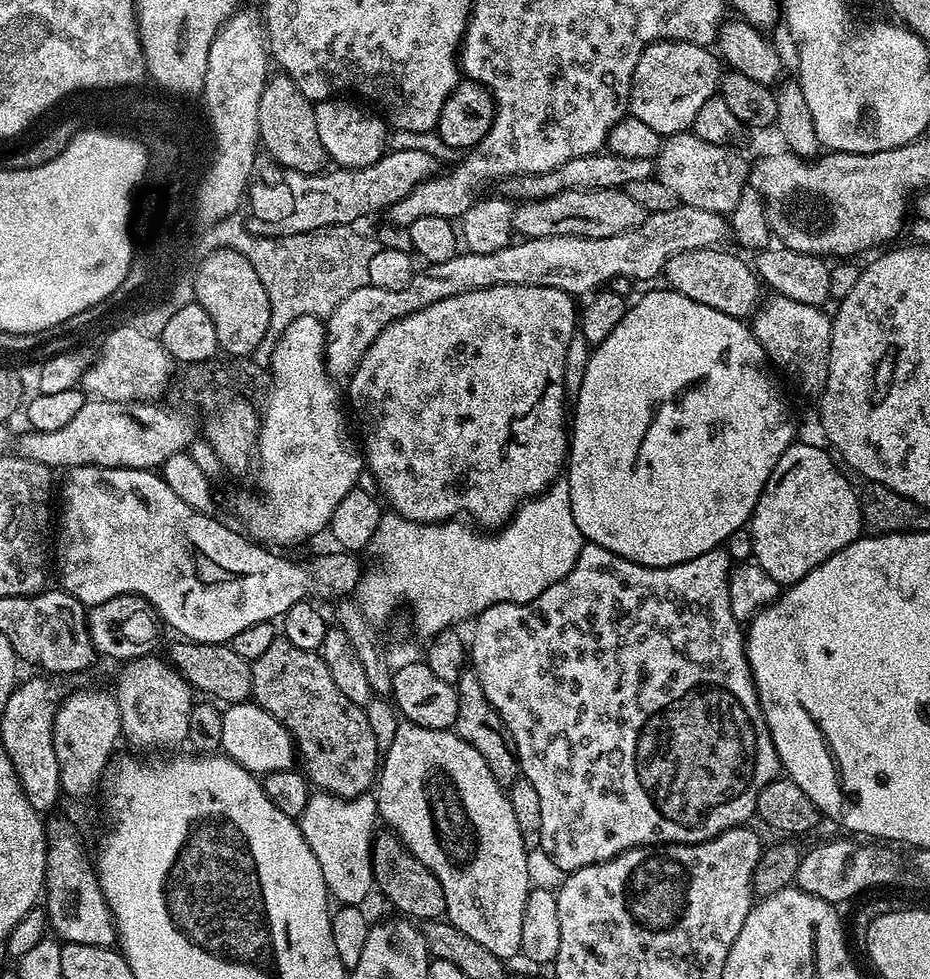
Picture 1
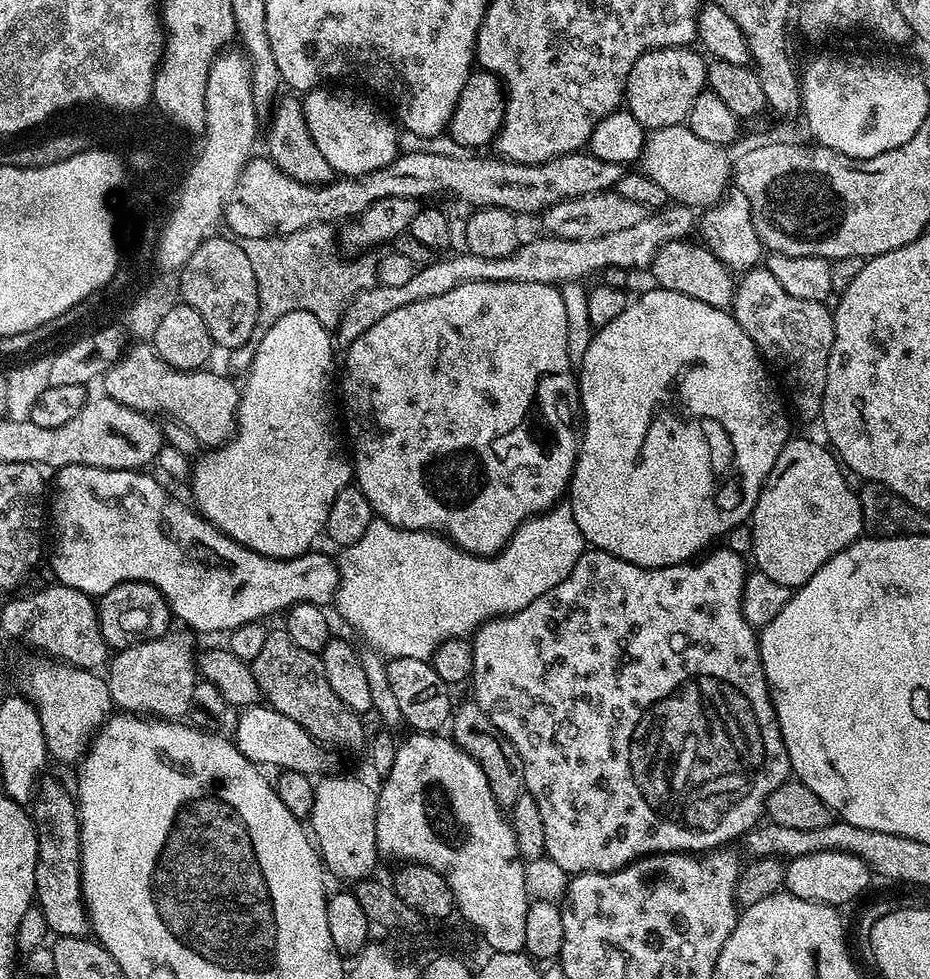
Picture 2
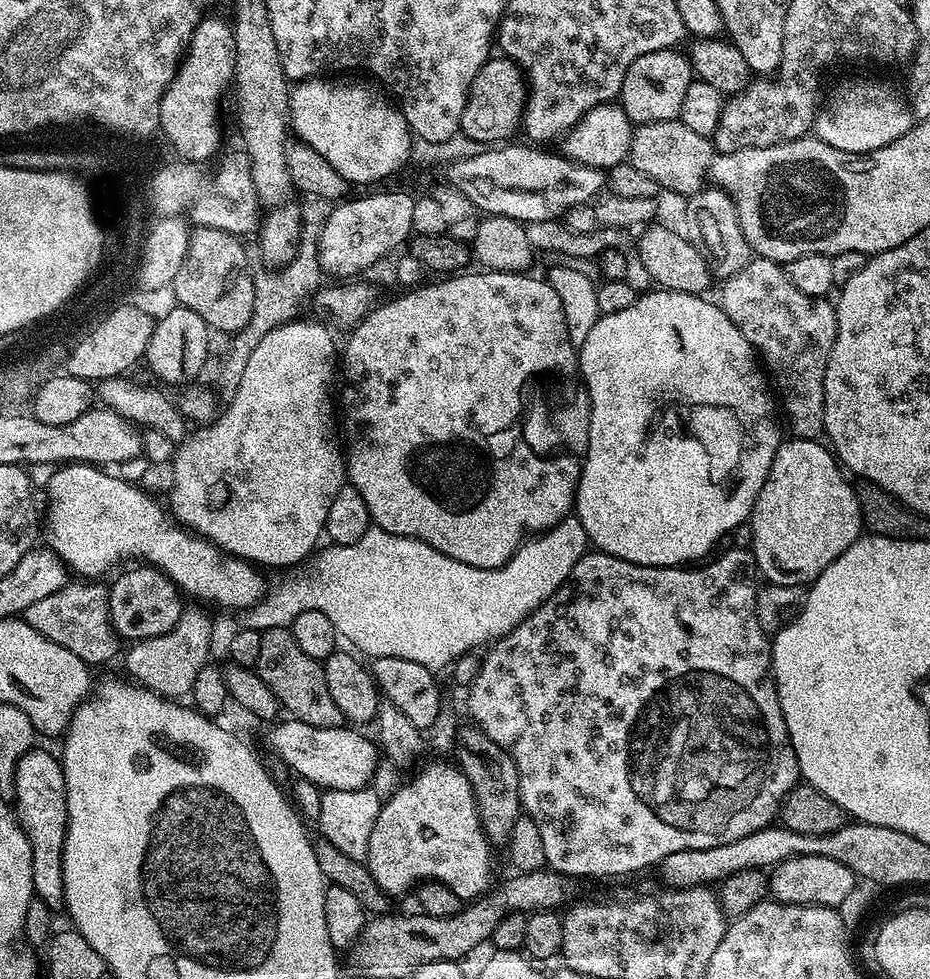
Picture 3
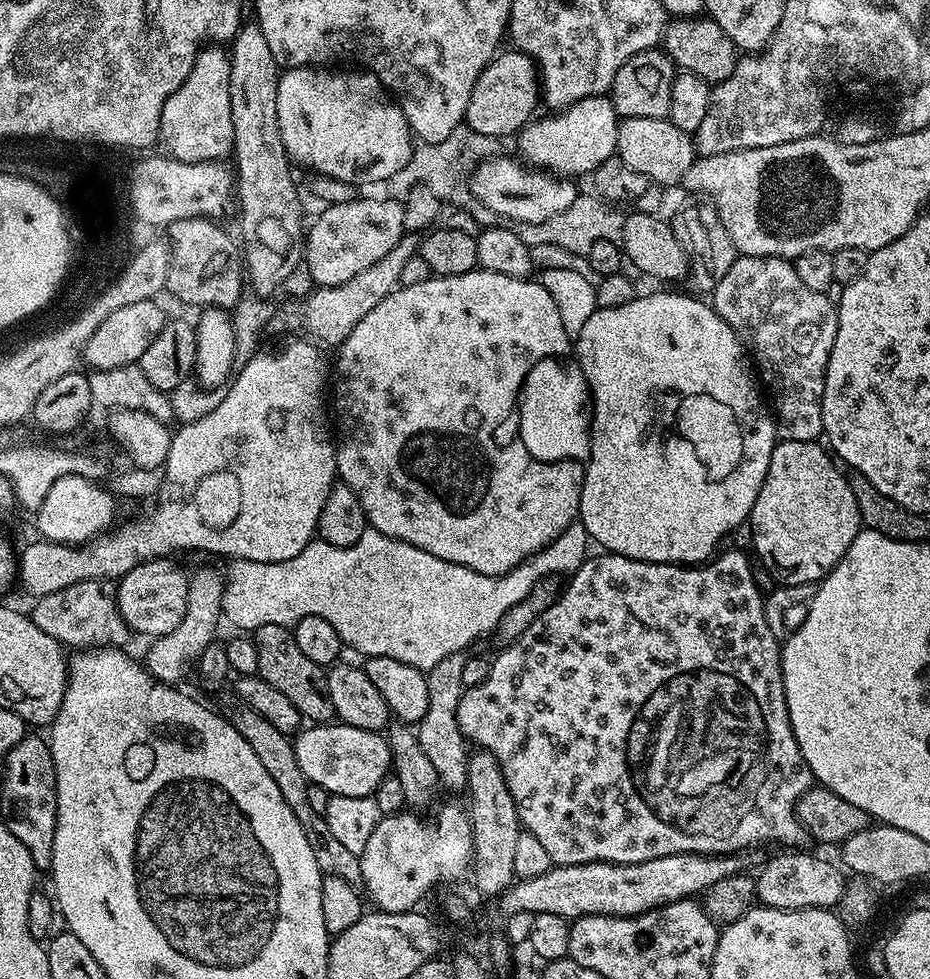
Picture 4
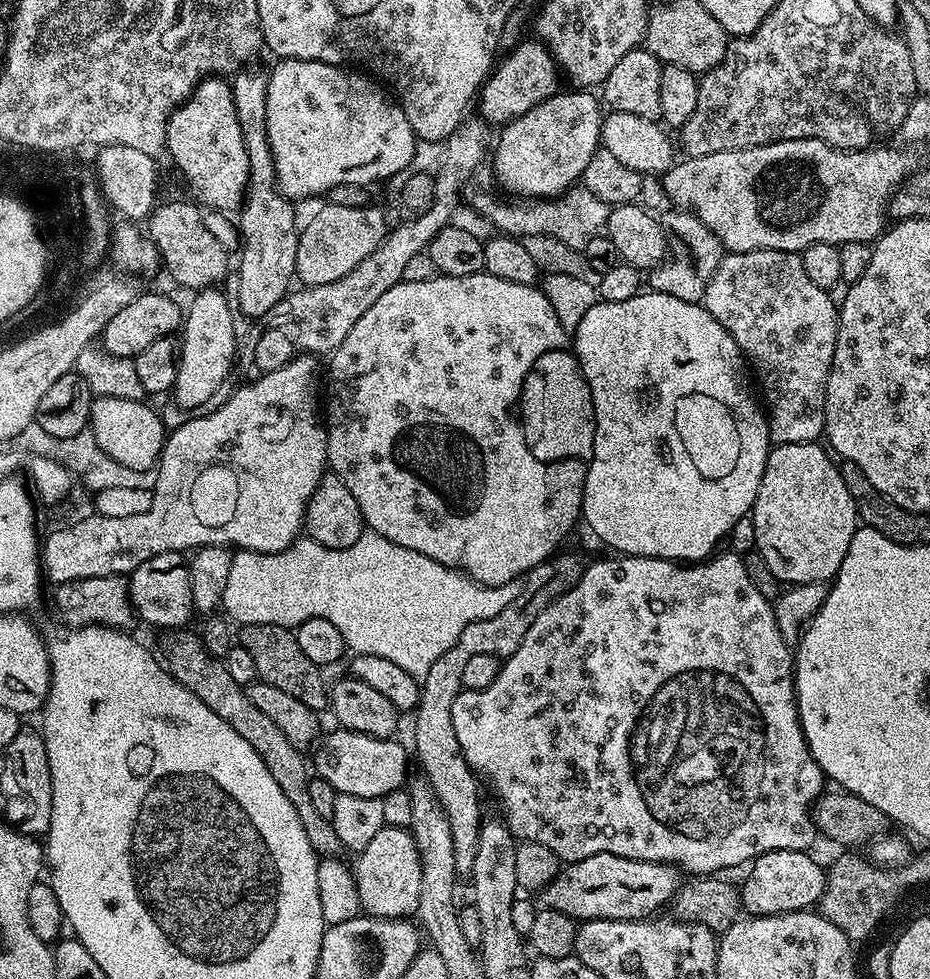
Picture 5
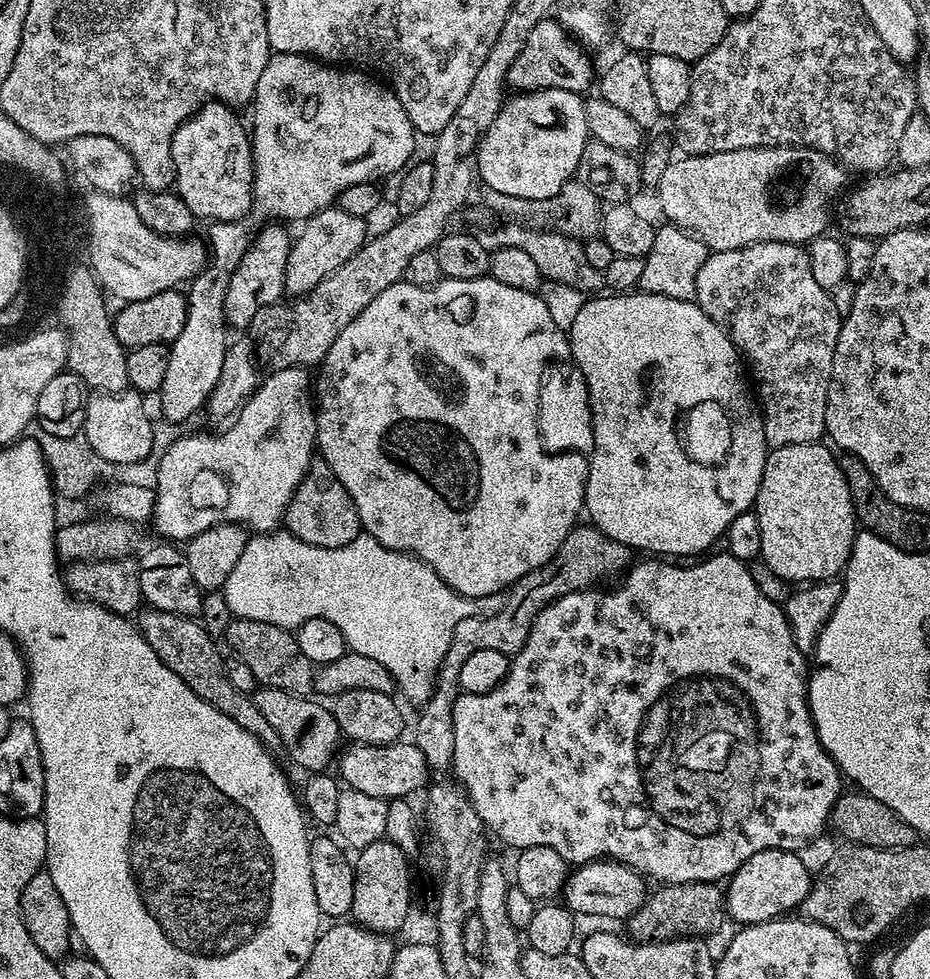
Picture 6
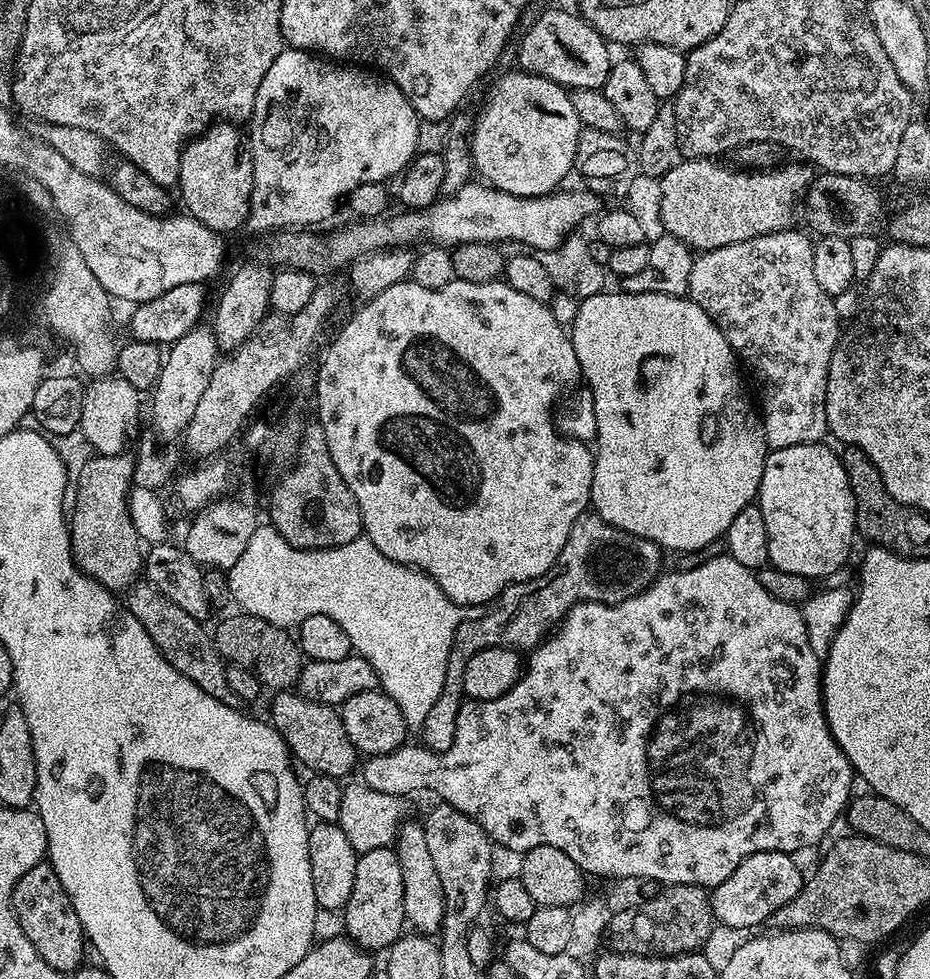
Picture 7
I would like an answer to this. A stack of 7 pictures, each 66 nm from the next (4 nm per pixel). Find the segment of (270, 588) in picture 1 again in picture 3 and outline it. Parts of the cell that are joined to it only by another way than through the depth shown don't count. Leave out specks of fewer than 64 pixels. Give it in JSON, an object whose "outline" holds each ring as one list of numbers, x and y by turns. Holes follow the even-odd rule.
{"outline":[[61,464,48,476,46,486,48,486,48,509,43,509,42,512,42,536,46,539,47,547,52,549,60,561,64,563,73,573,76,572,77,577,80,578,104,578,108,571,111,570,115,564,120,564,123,560,132,560,128,562,139,562,144,566,151,566,157,568,159,572,165,572,176,583,177,588,185,597,193,596,193,601,199,602,201,605,209,606,208,604,217,604,220,608,240,608,239,610,247,610,253,608,259,600,263,600,266,595,266,587,264,588,265,573,261,571,255,564,250,564,246,560,239,560,237,556,231,556,228,552,223,552,216,544,212,544,205,536,198,536,194,532,189,532,183,524,177,524,175,519,159,504,160,500,155,495,151,495,143,490,139,483,133,482,131,484,128,480,123,480,120,476,111,476,111,471,105,470,103,467,95,464]]}

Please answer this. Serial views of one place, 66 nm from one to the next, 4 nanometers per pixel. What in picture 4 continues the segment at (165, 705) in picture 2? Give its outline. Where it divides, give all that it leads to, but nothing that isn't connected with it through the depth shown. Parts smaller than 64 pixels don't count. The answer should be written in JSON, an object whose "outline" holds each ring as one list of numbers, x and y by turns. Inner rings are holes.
{"outline":[[200,568,191,573,186,594,186,618,178,622,178,630,170,630,170,634,157,636,148,648,146,667,154,679,164,684,175,685,188,672,188,667,199,661,202,650,216,639,216,631,222,625,222,598,224,597,225,577,220,576,212,568]]}

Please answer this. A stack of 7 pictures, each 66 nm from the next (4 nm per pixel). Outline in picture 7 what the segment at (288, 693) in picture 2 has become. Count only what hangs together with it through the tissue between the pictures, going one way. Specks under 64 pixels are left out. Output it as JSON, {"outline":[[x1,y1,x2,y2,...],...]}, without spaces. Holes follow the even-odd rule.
{"outline":[[235,614,214,628,214,643,220,657,228,664,250,670,265,689,288,690,300,679,306,657,300,651,297,637,287,628,279,628,257,616]]}

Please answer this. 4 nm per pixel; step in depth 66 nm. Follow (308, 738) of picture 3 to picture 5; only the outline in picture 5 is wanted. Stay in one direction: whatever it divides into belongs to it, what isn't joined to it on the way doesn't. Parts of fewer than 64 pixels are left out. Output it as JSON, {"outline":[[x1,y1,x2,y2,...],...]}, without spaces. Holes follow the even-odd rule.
{"outline":[[335,731,328,737,325,735,315,745,314,772,319,779,330,782,330,786,334,786,337,794,379,800,386,794,405,787,410,776,410,771,408,772,410,752,407,747,404,749,399,744,399,739,383,740,357,732]]}

